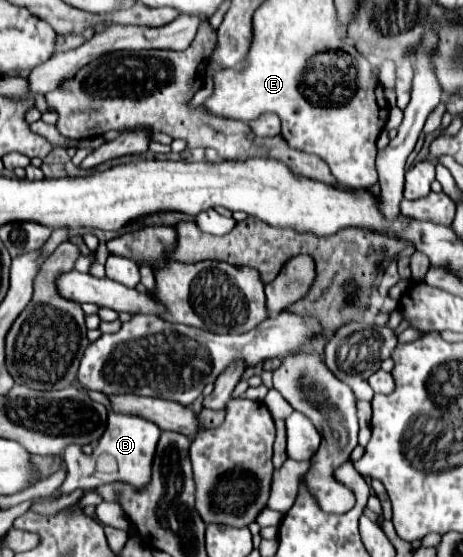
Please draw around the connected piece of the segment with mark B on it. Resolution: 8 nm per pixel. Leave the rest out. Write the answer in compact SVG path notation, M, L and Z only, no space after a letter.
M109 411L107 429L105 429L103 437L99 439L97 447L93 449L93 453L85 455L79 445L69 445L67 451L63 451L63 461L69 471L65 483L51 497L37 499L37 501L51 501L51 499L57 499L75 489L87 491L87 489L95 489L103 483L113 483L113 481L127 483L127 485L135 487L137 491L141 491L143 487L147 487L147 483L151 483L151 463L155 457L155 447L157 447L159 435L161 435L161 429L155 423L149 423L147 419L141 419L137 415Z

